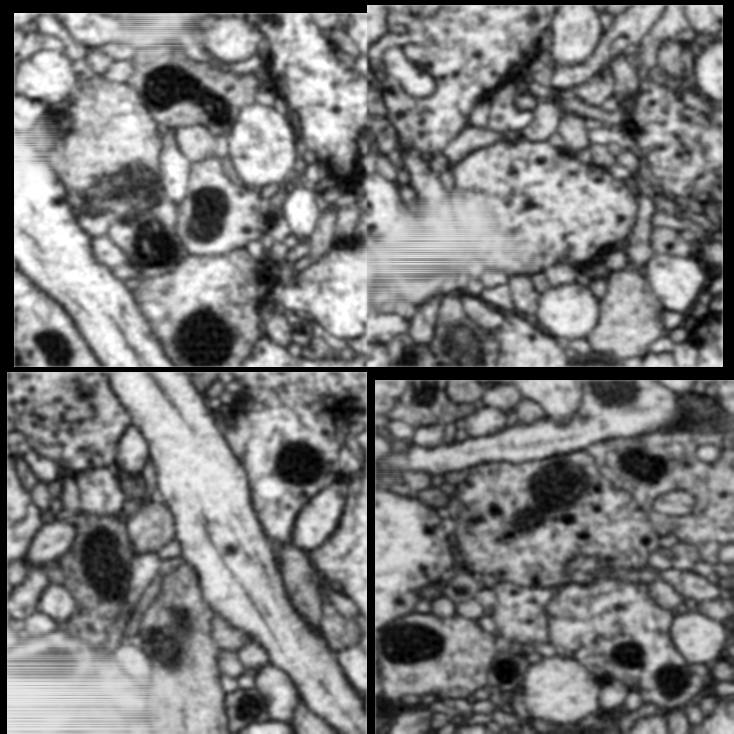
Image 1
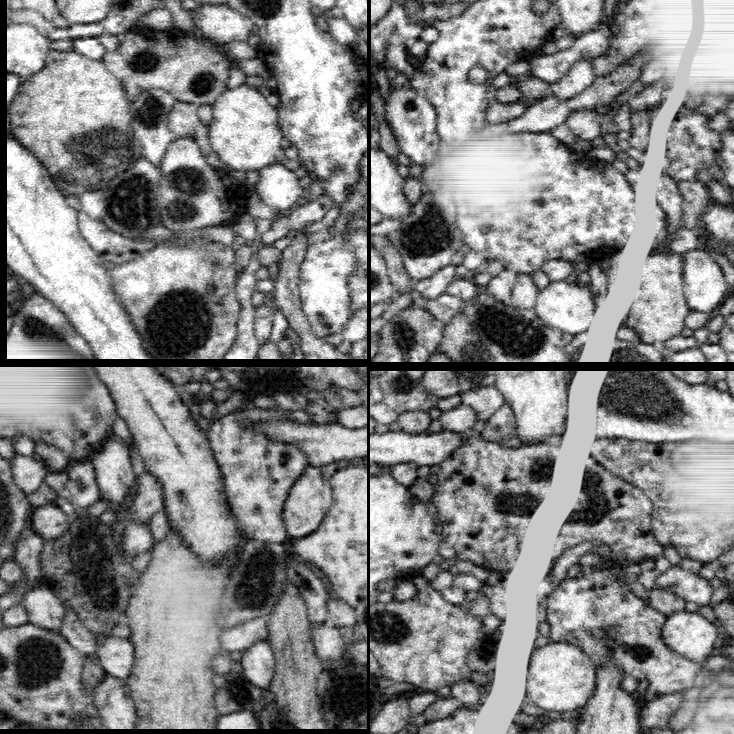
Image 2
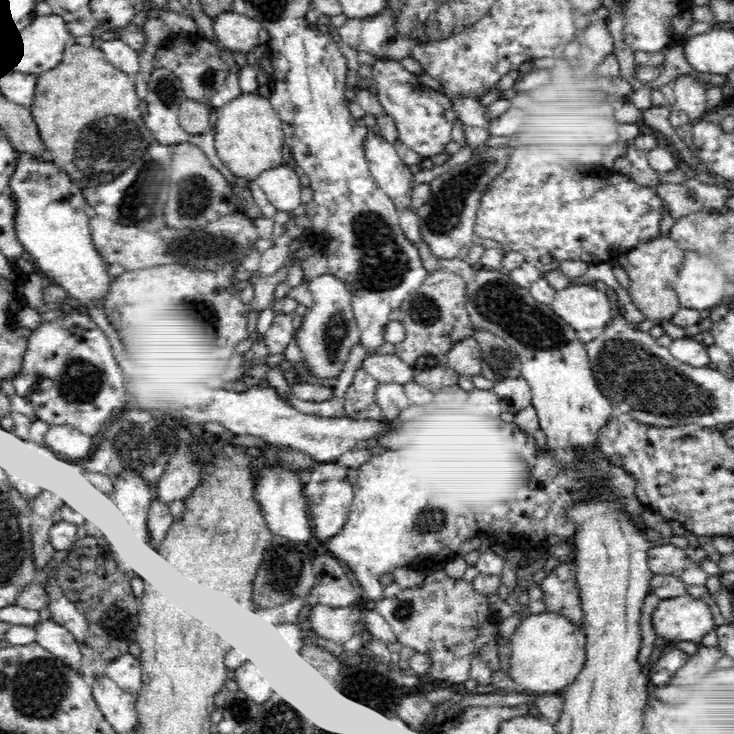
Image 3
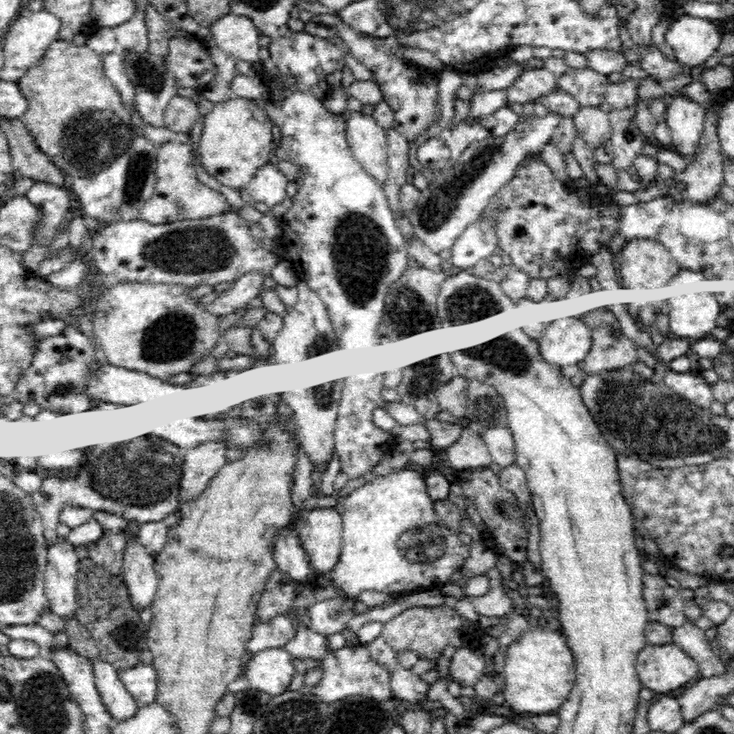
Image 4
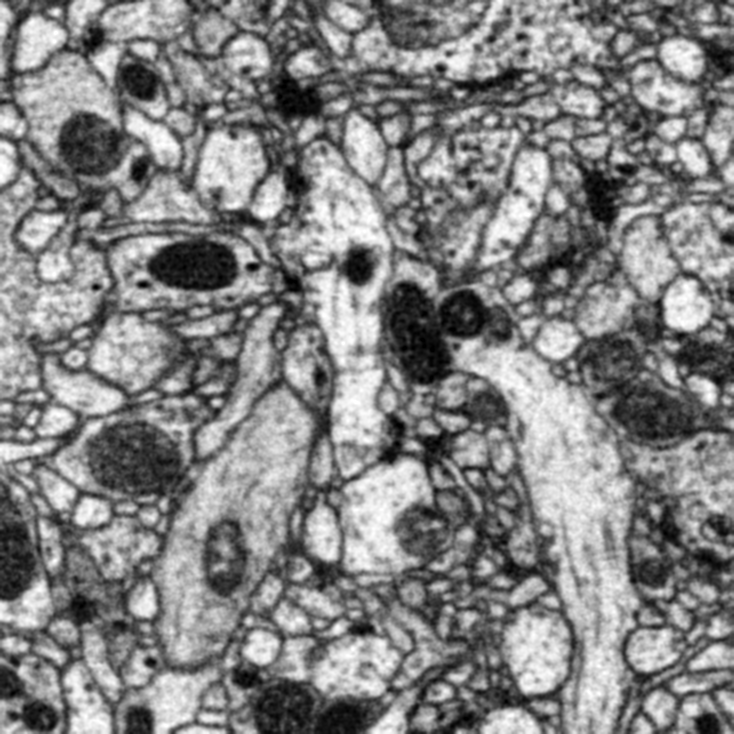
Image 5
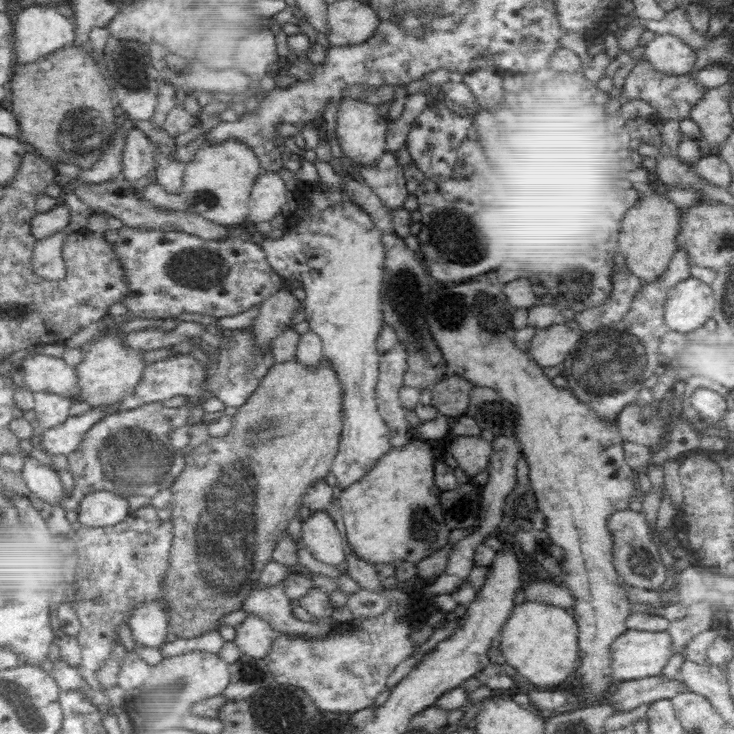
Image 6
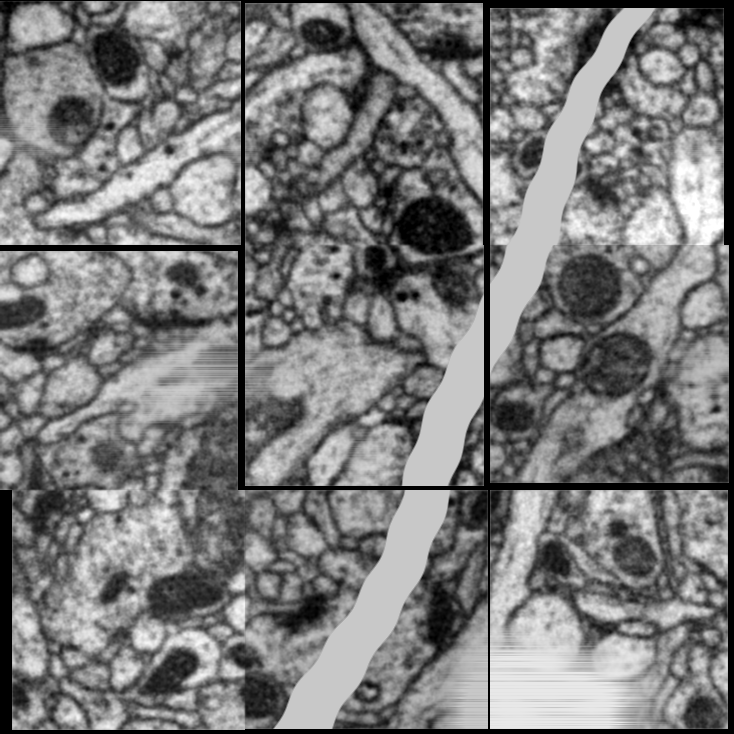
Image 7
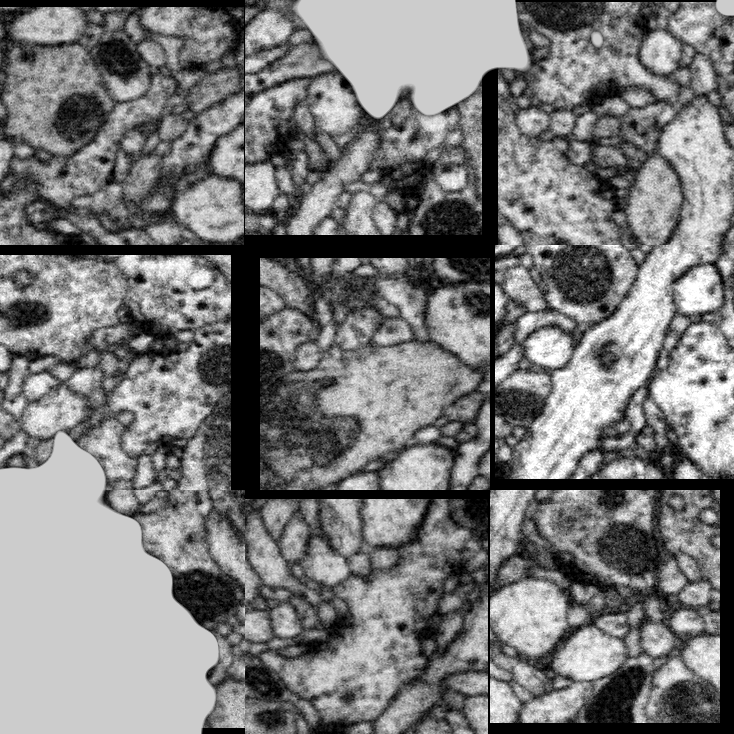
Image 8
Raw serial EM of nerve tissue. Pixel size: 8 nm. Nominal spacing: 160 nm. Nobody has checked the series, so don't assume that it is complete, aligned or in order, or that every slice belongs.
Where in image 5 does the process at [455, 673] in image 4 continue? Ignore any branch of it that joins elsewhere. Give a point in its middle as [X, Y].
[431, 651]

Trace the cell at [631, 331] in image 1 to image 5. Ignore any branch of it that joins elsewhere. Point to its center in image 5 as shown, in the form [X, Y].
[650, 265]

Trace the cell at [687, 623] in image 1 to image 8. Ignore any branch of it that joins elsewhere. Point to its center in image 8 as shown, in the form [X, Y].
[589, 654]

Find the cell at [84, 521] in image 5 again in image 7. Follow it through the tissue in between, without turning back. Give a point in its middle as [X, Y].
[110, 494]

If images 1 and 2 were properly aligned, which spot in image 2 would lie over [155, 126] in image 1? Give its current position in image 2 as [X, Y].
[135, 101]

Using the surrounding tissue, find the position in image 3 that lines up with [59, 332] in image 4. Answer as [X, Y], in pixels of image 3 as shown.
[67, 330]

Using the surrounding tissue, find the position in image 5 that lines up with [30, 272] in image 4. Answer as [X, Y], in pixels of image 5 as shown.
[31, 278]

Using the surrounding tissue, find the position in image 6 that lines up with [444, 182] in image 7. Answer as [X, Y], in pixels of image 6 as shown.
[468, 188]

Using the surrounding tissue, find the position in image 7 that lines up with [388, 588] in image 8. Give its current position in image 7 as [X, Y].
[367, 564]

